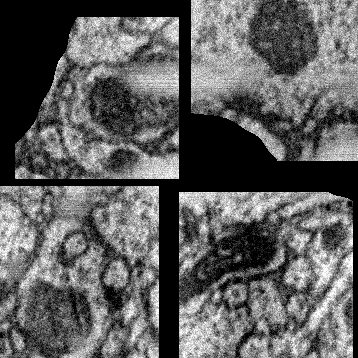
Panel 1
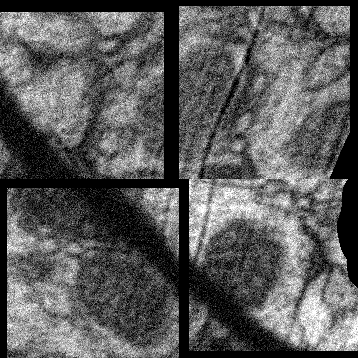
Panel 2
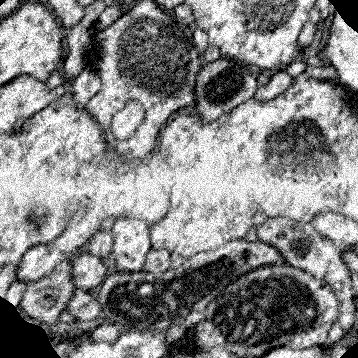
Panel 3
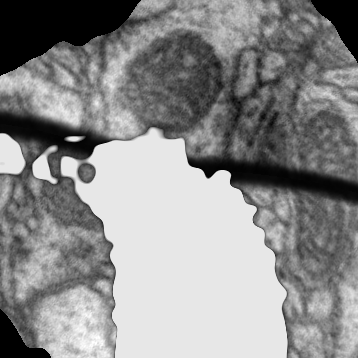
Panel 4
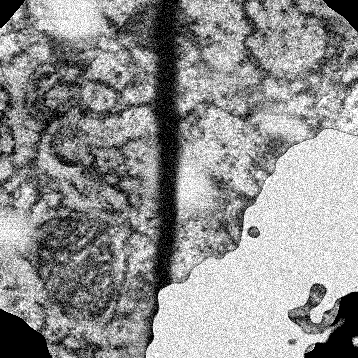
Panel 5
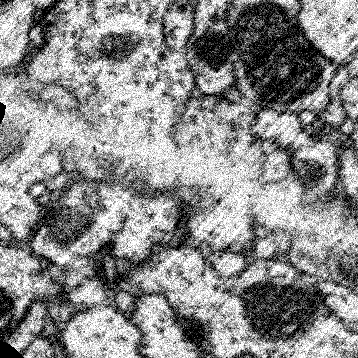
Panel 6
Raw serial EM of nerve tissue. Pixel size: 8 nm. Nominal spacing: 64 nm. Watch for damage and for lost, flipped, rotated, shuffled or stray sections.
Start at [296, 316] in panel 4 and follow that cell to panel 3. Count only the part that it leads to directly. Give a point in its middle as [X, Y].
[89, 270]

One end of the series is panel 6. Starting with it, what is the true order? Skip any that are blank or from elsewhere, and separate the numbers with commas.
6, 5, 1, 3, 2, 4

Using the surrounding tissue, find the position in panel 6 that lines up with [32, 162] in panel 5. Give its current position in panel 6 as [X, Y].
[337, 150]

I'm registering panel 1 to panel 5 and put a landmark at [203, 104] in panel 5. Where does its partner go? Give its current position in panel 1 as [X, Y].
[109, 248]

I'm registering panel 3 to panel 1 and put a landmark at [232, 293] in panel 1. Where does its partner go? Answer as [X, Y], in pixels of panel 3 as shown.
[162, 265]

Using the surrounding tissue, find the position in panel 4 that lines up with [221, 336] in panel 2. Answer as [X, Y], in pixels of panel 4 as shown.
[303, 55]

